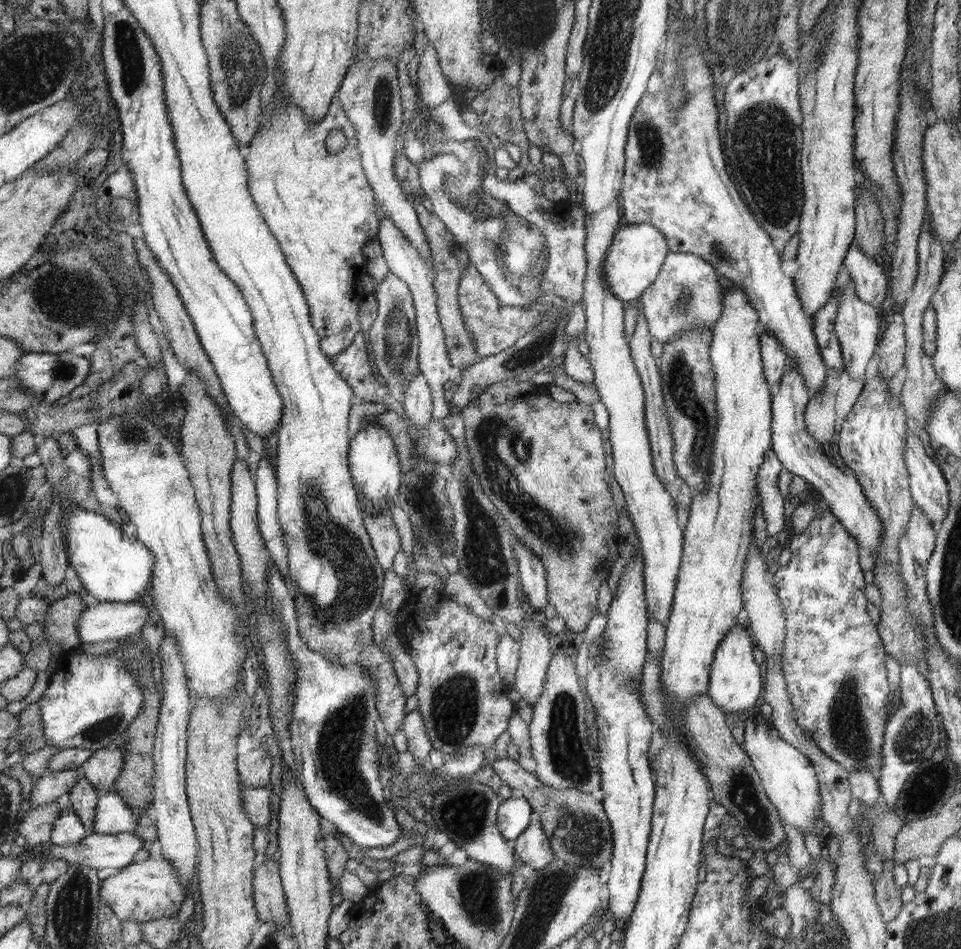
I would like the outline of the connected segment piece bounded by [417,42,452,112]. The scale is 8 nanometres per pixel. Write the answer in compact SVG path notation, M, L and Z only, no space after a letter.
M430 42L422 52L417 75L419 76L418 92L420 98L428 106L424 112L441 105L448 97L452 96L450 82L444 76L439 65L436 49Z

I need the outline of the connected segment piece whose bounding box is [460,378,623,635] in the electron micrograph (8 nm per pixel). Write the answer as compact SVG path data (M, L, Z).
M512 378L502 380L500 383L488 387L484 392L473 400L468 406L461 409L465 426L465 443L468 448L470 463L484 494L490 498L490 502L500 510L500 514L510 523L518 541L522 541L538 558L541 558L547 574L547 602L555 606L556 614L560 615L565 622L566 628L570 631L580 632L583 635L588 626L590 619L596 614L600 615L598 610L598 589L602 582L610 576L610 570L614 561L619 557L621 545L623 544L623 535L618 533L618 513L616 504L613 501L610 484L604 477L609 462L606 460L604 453L604 438L602 431L594 424L594 413L591 405L578 401L560 403L554 401L552 397L530 396L530 392L536 390L537 385L532 382L522 381L515 383Z

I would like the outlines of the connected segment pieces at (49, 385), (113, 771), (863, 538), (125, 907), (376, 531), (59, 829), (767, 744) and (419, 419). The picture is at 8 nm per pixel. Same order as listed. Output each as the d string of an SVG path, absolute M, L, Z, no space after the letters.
M68 351L59 353L24 353L24 356L18 360L18 368L16 368L14 377L19 380L23 388L27 388L31 394L35 394L44 403L53 404L62 396L67 396L76 386L82 384L90 373L90 366L92 366L90 358L75 356Z
M117 744L94 751L80 767L82 777L94 786L98 793L112 790L124 766L124 751Z
M789 359L787 365L784 378L779 380L778 386L771 393L771 449L786 470L807 480L820 492L831 514L859 542L859 546L870 548L873 556L876 556L882 542L882 523L863 495L862 485L855 475L844 475L844 471L834 465L828 449L816 442L807 431L804 413L811 394L796 364Z
M164 857L147 858L144 862L125 866L116 876L110 876L100 883L99 899L110 906L119 920L146 922L163 916L176 916L183 900L191 894L190 889L179 883L177 872Z
M364 513L364 523L372 538L372 547L376 552L379 564L385 571L392 569L397 554L401 551L402 540L391 514Z
M71 806L60 807L60 816L54 821L49 843L56 846L78 846L89 835L88 829Z
M770 720L748 722L744 732L744 751L760 776L766 796L776 807L782 820L789 822L802 834L812 832L814 820L821 816L820 787L816 770L802 752L782 740Z
M418 372L416 377L410 379L403 390L403 395L402 404L404 404L406 419L417 427L428 424L433 418L433 396L428 379Z

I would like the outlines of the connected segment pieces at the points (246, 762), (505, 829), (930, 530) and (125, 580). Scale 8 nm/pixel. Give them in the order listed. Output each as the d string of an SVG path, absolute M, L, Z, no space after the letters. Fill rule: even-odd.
M253 749L238 757L238 769L246 787L264 788L269 785L272 761L266 749Z
M519 794L502 800L497 810L497 827L506 841L518 839L529 827L532 805Z
M913 506L910 515L905 532L906 540L910 544L914 560L924 568L934 552L938 528L916 506Z
M82 508L72 510L63 520L63 535L69 566L74 567L83 586L99 602L136 601L152 588L153 554L138 538L134 540L102 513Z

